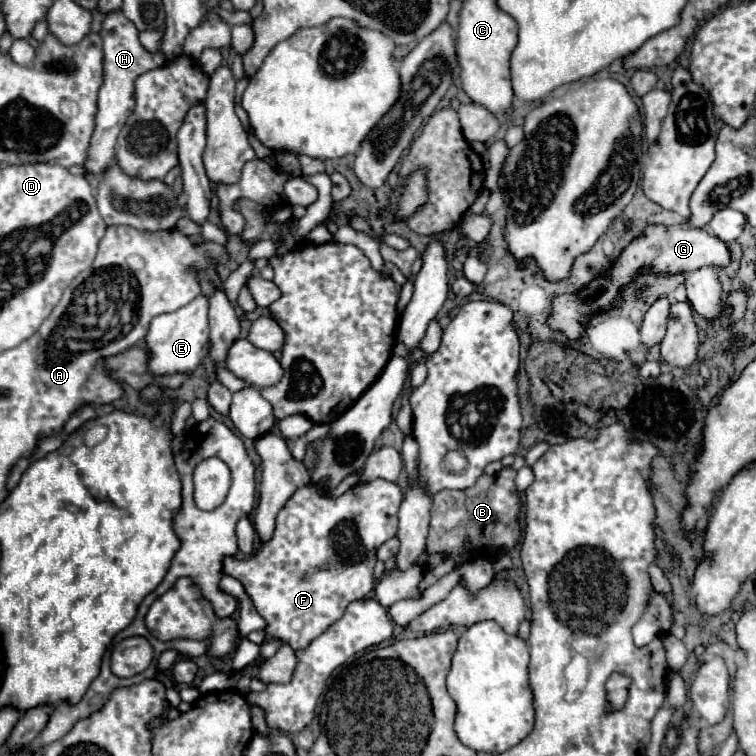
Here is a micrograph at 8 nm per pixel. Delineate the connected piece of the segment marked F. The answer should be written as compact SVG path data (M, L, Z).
M374 480L374 484L358 484L344 492L340 498L328 498L324 492L308 484L300 488L282 508L276 518L276 532L270 542L258 544L250 558L236 560L228 556L224 560L224 572L240 580L250 594L254 608L264 618L264 634L270 640L280 640L292 650L306 648L314 638L332 626L346 606L354 600L366 598L374 588L374 564L380 544L396 536L398 530L398 506L402 502L402 490L388 480Z

